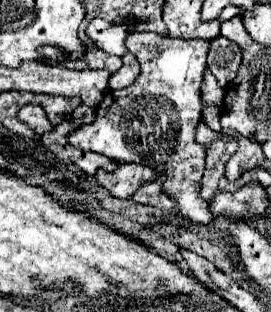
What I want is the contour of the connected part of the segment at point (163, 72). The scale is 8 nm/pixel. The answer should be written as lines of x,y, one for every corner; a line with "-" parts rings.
129,33
127,35
127,49
139,59
141,75
137,81
121,91
109,91
101,105
97,107
97,119
91,125
79,127
75,133
69,135
69,143
83,151
93,151
99,155
105,155
115,161
123,163
141,163
155,167
157,171
165,171
167,179
163,183
163,189
167,195
171,195
183,217
187,217
193,223
207,225
211,223
213,215
209,211
209,203
199,197
199,181
205,171
205,145
199,145
195,141
195,129
201,120
203,103
199,97
199,85
203,81
203,71
207,68
207,49
209,41
203,39
171,39
161,37
157,33

